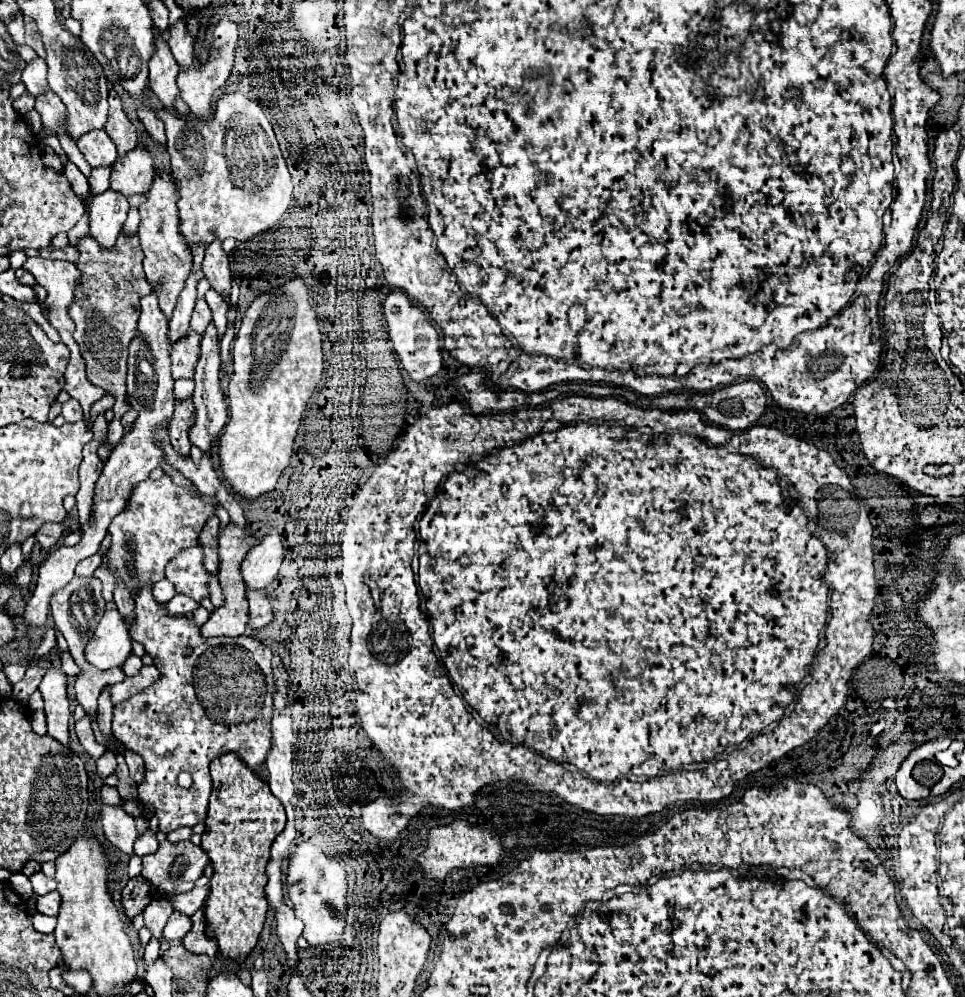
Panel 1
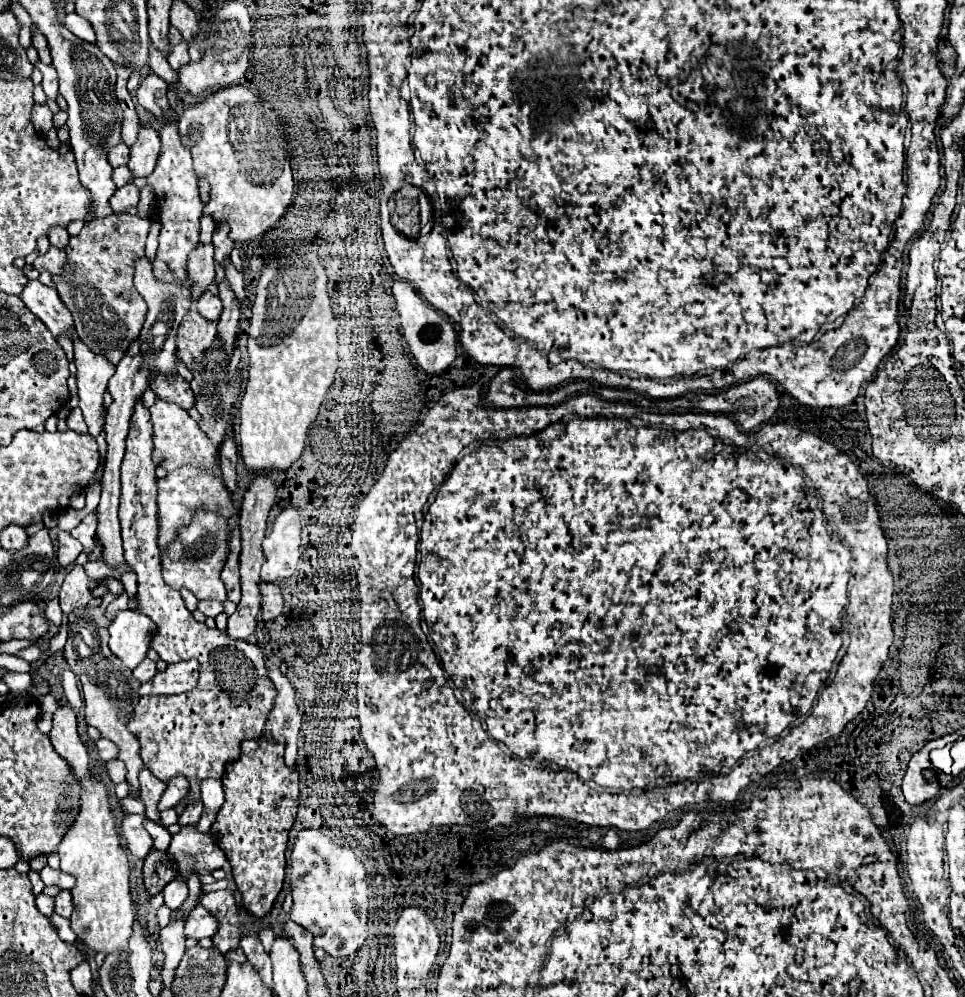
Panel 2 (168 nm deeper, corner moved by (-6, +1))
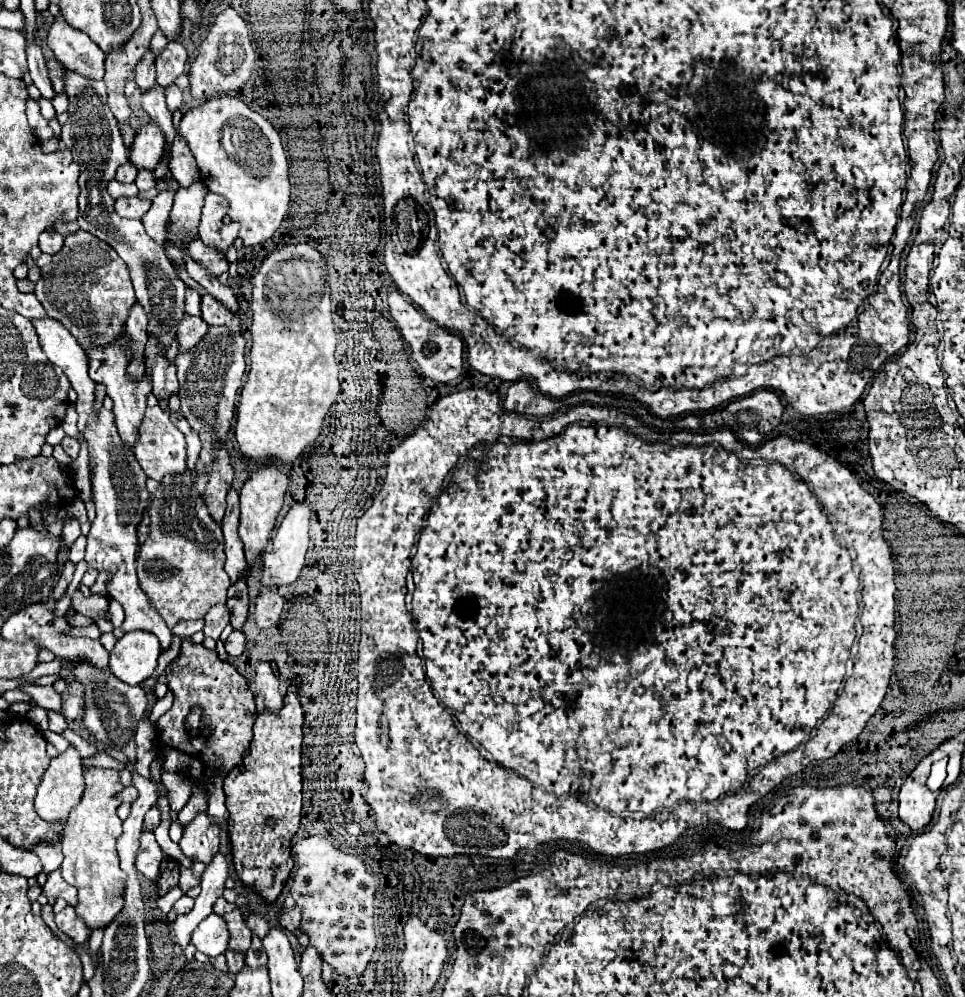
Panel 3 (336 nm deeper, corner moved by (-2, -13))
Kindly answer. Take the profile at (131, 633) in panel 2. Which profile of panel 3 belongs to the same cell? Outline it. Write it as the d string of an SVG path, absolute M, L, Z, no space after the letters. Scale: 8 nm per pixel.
M126 632L110 652L110 670L126 684L140 684L156 670L162 648L154 634Z

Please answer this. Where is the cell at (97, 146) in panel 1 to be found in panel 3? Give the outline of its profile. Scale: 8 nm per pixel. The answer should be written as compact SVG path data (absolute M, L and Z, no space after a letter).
M126 162L126 164L122 164L118 170L116 170L116 180L118 182L134 182L136 180L136 170L132 170L132 166Z

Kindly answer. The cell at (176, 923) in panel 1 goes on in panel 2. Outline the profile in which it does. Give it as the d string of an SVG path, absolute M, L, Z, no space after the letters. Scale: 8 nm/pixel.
M198 904L188 916L184 932L186 932L188 938L196 938L196 940L212 938L218 932L218 920L206 908L202 908Z

